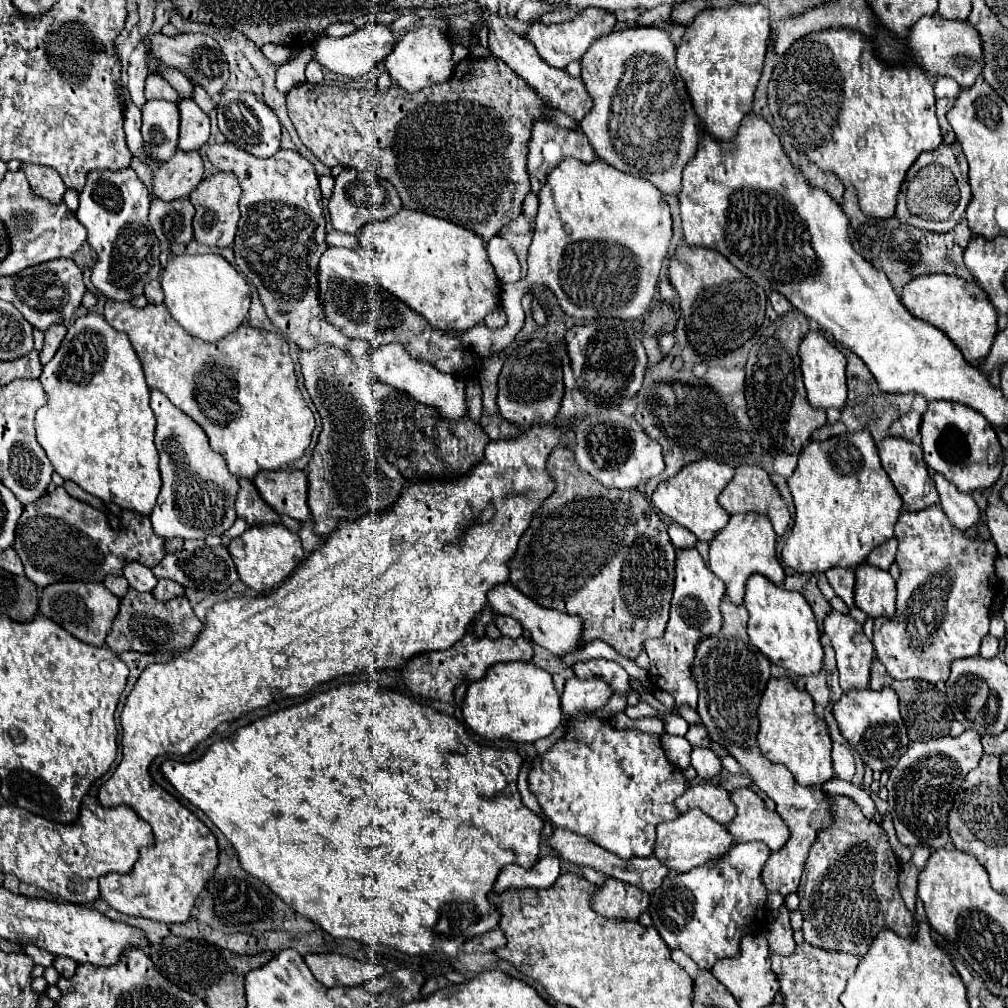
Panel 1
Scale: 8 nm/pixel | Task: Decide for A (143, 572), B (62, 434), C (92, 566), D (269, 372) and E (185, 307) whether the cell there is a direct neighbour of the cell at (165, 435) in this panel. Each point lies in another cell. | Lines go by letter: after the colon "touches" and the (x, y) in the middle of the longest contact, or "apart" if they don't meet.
A: apart
B: touches (156, 450)
C: touches (154, 531)
D: touches (200, 428)
E: apart

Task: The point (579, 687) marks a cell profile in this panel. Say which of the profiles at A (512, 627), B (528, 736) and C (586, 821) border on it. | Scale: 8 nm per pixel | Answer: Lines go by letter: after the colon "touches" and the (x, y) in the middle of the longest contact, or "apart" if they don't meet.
A: apart
B: touches (561, 708)
C: touches (578, 713)

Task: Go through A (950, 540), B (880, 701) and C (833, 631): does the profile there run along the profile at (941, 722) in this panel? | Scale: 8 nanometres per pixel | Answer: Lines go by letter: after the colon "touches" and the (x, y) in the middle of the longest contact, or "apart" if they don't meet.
A: touches (901, 680)
B: touches (899, 707)
C: touches (870, 673)

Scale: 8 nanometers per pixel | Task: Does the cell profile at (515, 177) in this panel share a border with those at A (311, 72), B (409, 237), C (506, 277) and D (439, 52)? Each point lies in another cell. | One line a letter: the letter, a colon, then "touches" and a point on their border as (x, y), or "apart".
A: touches (312, 82)
B: touches (446, 220)
C: touches (492, 237)
D: touches (425, 86)

